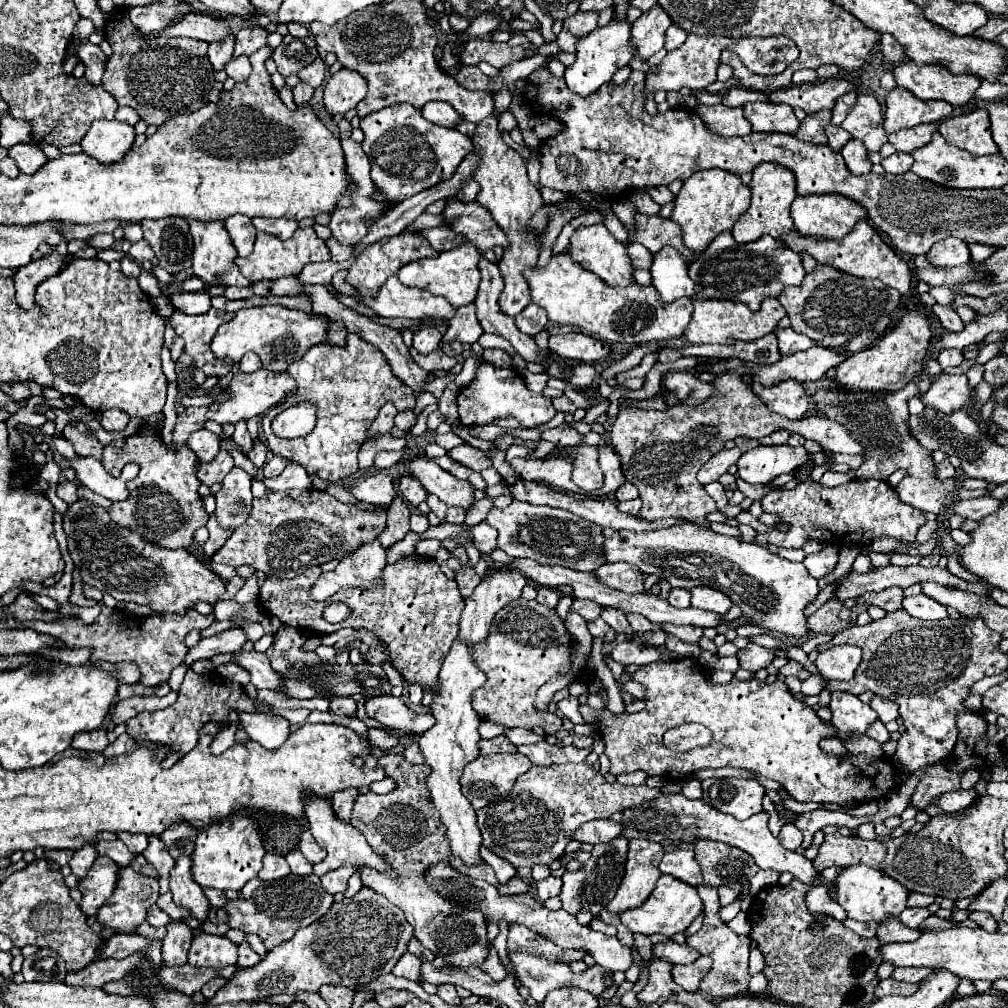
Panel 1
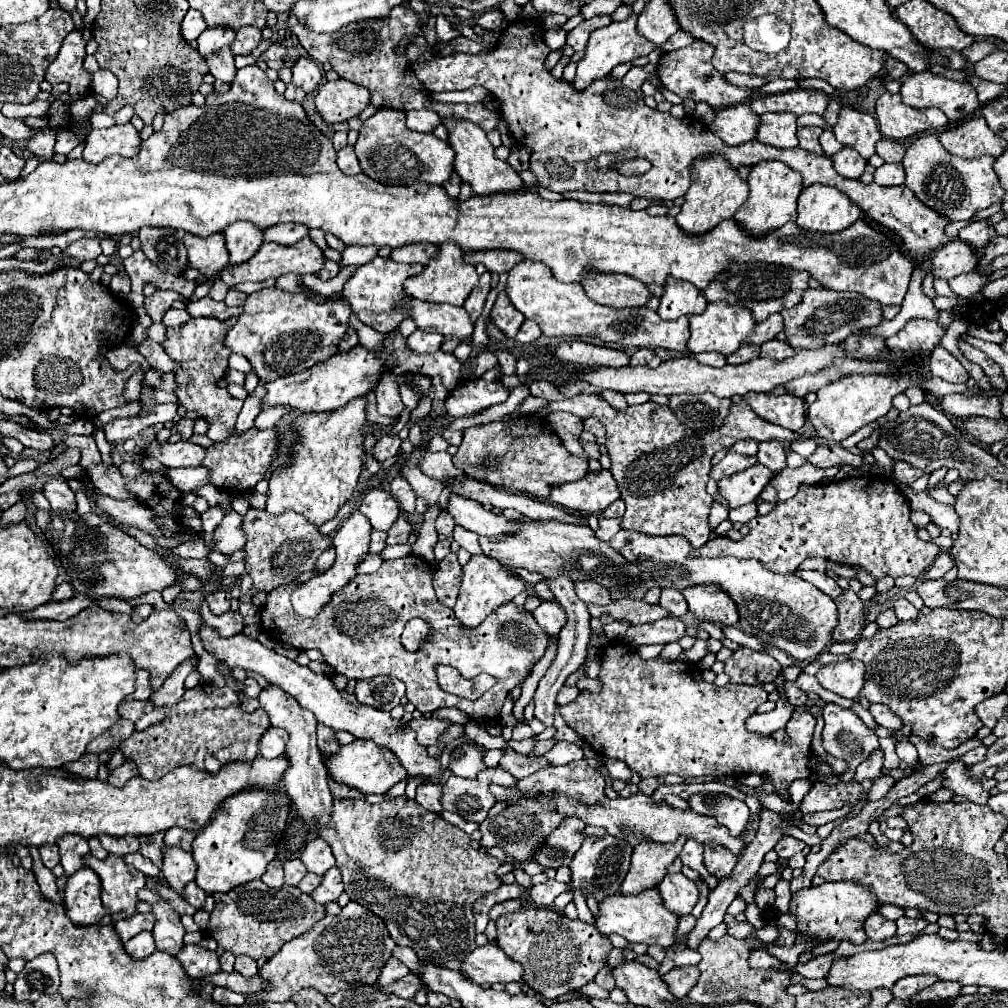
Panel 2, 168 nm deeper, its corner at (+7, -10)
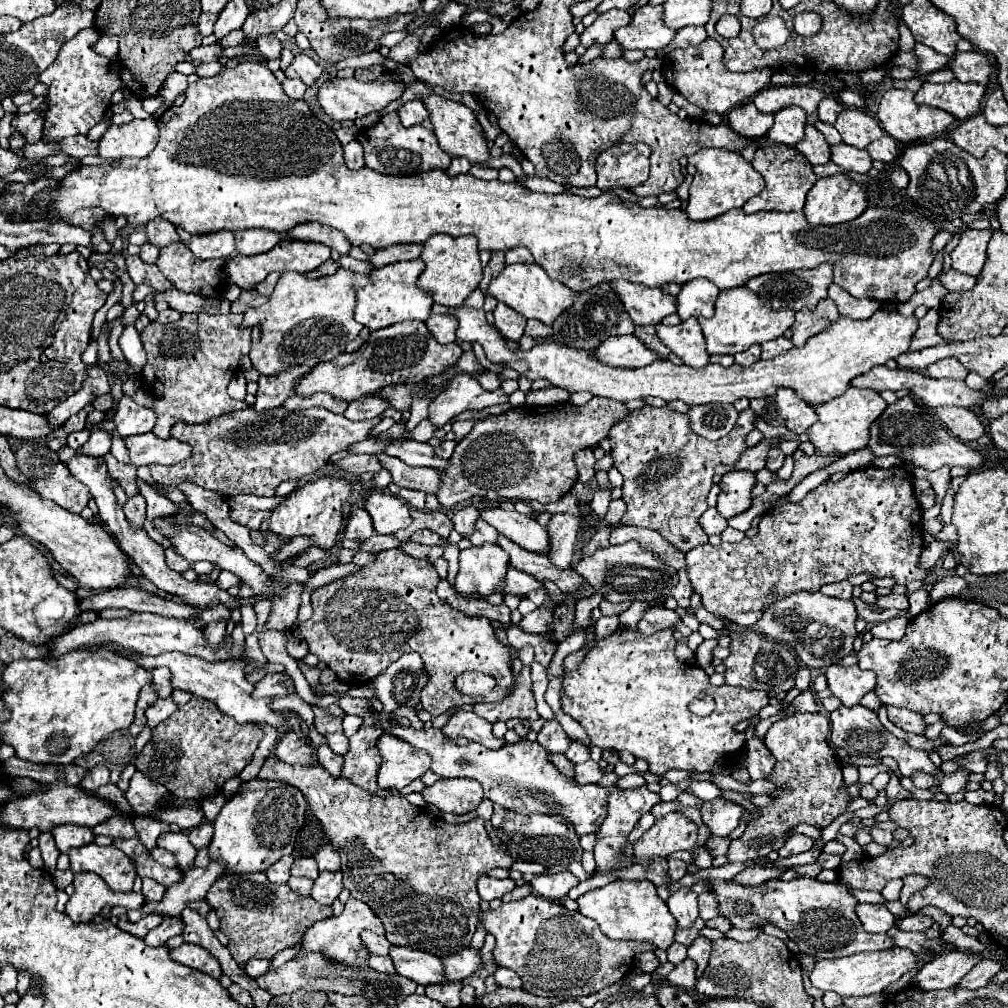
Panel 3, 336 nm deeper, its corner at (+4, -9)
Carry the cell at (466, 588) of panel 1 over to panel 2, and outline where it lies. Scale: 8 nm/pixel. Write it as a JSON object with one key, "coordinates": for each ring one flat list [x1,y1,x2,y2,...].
{"coordinates":[[451,551,443,561,439,561,439,569,433,575,437,599,447,607,455,607,459,583,461,583,461,565,457,561,457,553]]}

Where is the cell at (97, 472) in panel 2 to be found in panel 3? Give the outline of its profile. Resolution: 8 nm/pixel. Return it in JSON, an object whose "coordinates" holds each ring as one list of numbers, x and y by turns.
{"coordinates":[[136,494,136,496,128,498,122,510,124,510,126,518,130,518,130,522,134,522,140,528,144,526,144,520,146,520,146,500,144,500,142,494]]}

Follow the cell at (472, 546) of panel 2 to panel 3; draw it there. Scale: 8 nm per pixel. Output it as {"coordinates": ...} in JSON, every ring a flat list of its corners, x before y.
{"coordinates":[[466,506,466,508,460,508,456,510,454,518,452,518,452,524,454,524,454,530,462,536,462,538,468,538,472,532,474,532,474,524,478,520,478,510,474,506]]}

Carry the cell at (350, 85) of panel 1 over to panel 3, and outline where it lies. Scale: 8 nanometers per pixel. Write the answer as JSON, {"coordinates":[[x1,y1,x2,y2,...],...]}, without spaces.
{"coordinates":[[386,74,374,82,358,82,356,78,348,78,348,80,340,80,340,78,332,78,328,82,322,84,320,92,318,92,318,102,322,106,322,110,332,118,332,120,356,120,362,118,370,112,380,112,388,102,396,100,402,96,404,92,404,82,396,76,396,74]]}

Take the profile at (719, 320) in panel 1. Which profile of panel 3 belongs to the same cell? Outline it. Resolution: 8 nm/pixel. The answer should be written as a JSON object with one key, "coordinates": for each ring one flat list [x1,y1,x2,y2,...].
{"coordinates":[[744,286,722,290,716,300,716,312,712,318,698,318,704,338,706,338,706,350,710,354,738,354,748,350,752,344,762,344,766,340,774,340,782,336,794,322,792,310,770,310,768,302,762,302,762,298,750,294]]}

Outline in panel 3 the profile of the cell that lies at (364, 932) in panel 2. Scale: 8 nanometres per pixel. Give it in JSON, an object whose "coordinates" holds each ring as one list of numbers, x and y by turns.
{"coordinates":[[350,898,344,906,344,912,340,916,330,916,322,922,316,922,314,926,310,926,302,940,300,940,300,948,298,948,298,954,294,958,304,958,308,952,320,952,324,956,330,958,330,962,338,964,338,966,350,966,350,968,370,968,368,966,368,958,370,958,370,952,368,948,362,944,360,940,360,934,364,930,372,930,374,934,380,934,384,936,384,926,382,922,378,920,378,916,364,904,364,902,358,902,354,898]]}

